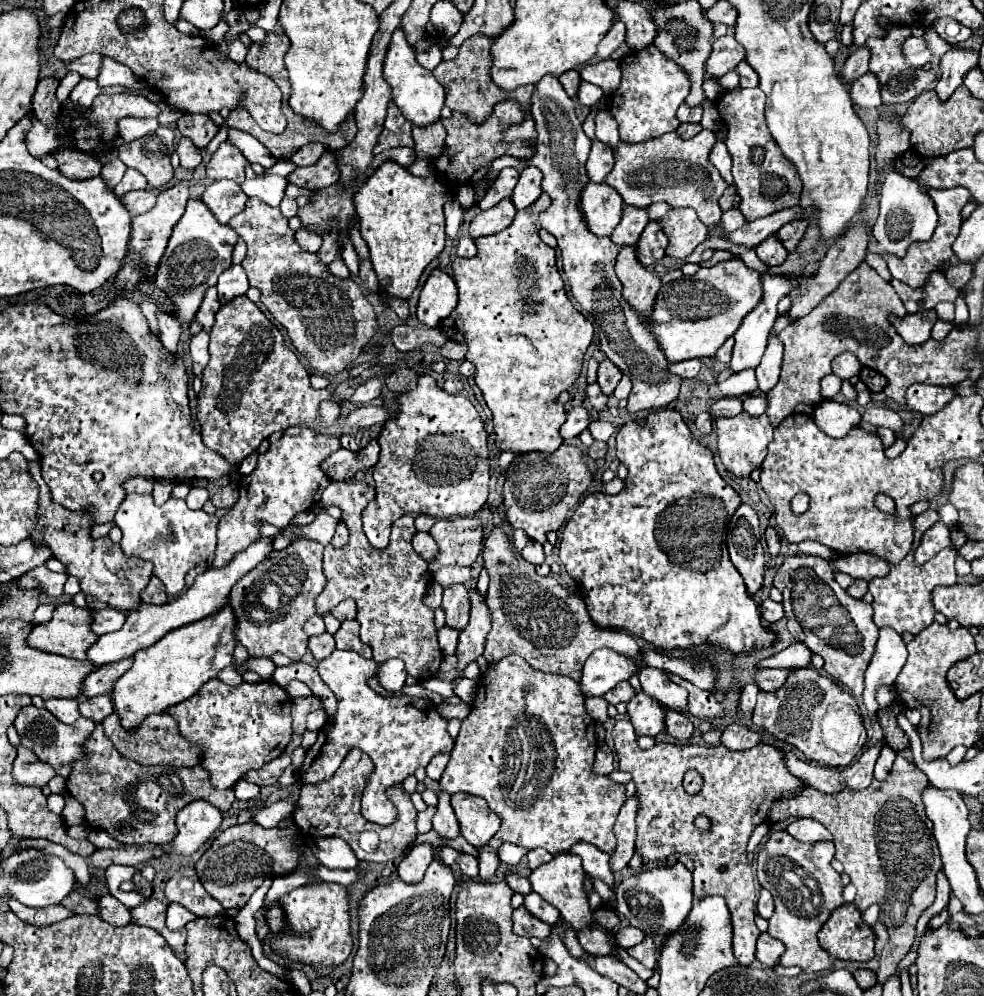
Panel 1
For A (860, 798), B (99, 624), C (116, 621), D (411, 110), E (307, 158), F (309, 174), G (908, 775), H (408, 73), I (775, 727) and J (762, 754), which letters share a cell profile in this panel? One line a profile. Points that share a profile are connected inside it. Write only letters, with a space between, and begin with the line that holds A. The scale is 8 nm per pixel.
A G
B C
D H
E
F
I
J

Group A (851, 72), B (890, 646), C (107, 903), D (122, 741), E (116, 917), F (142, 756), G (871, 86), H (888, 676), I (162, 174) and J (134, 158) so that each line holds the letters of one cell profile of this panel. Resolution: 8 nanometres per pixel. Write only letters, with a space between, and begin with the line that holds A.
A
B H
C E
D F
G
I J

